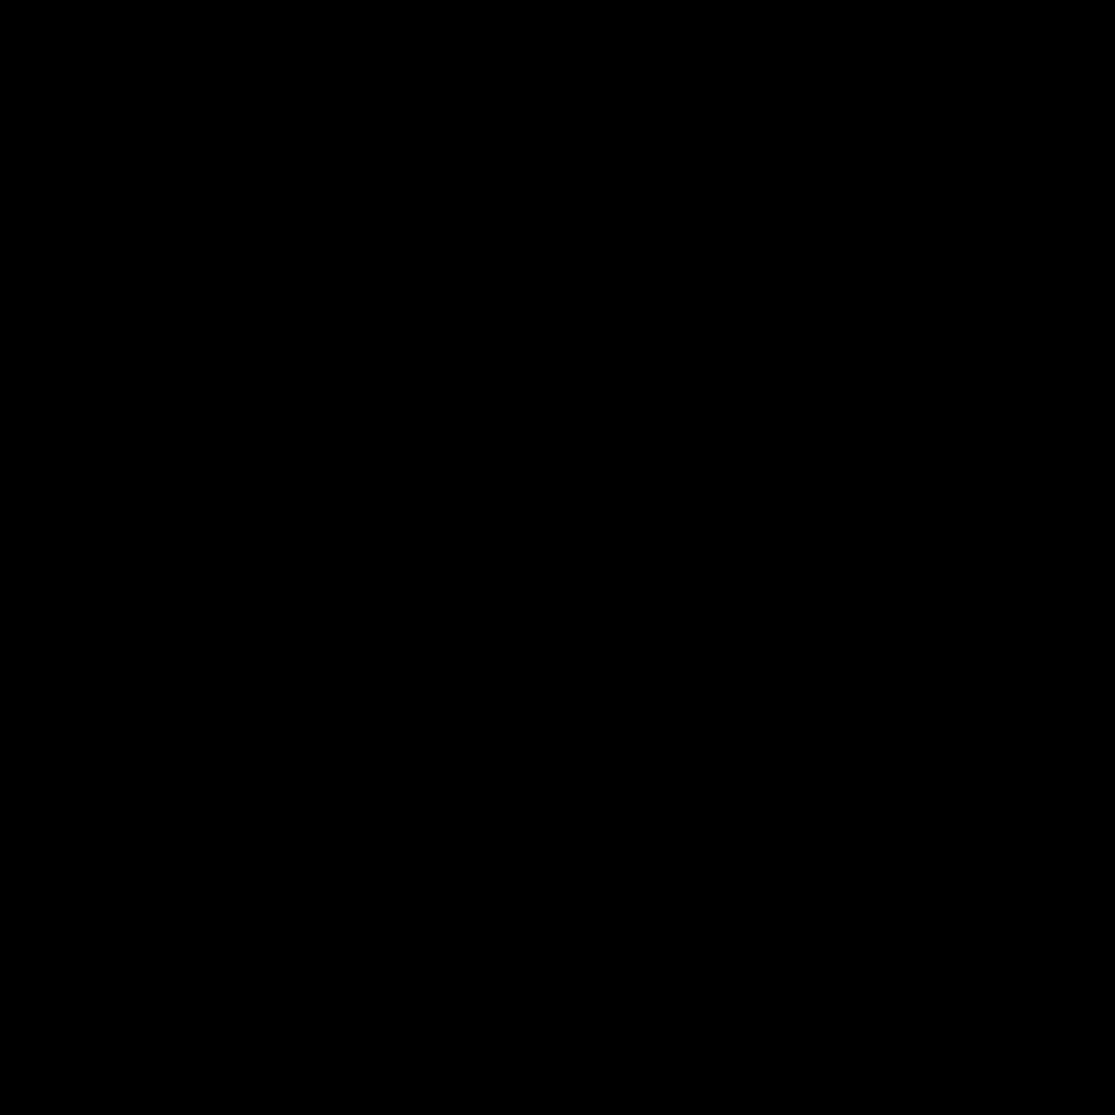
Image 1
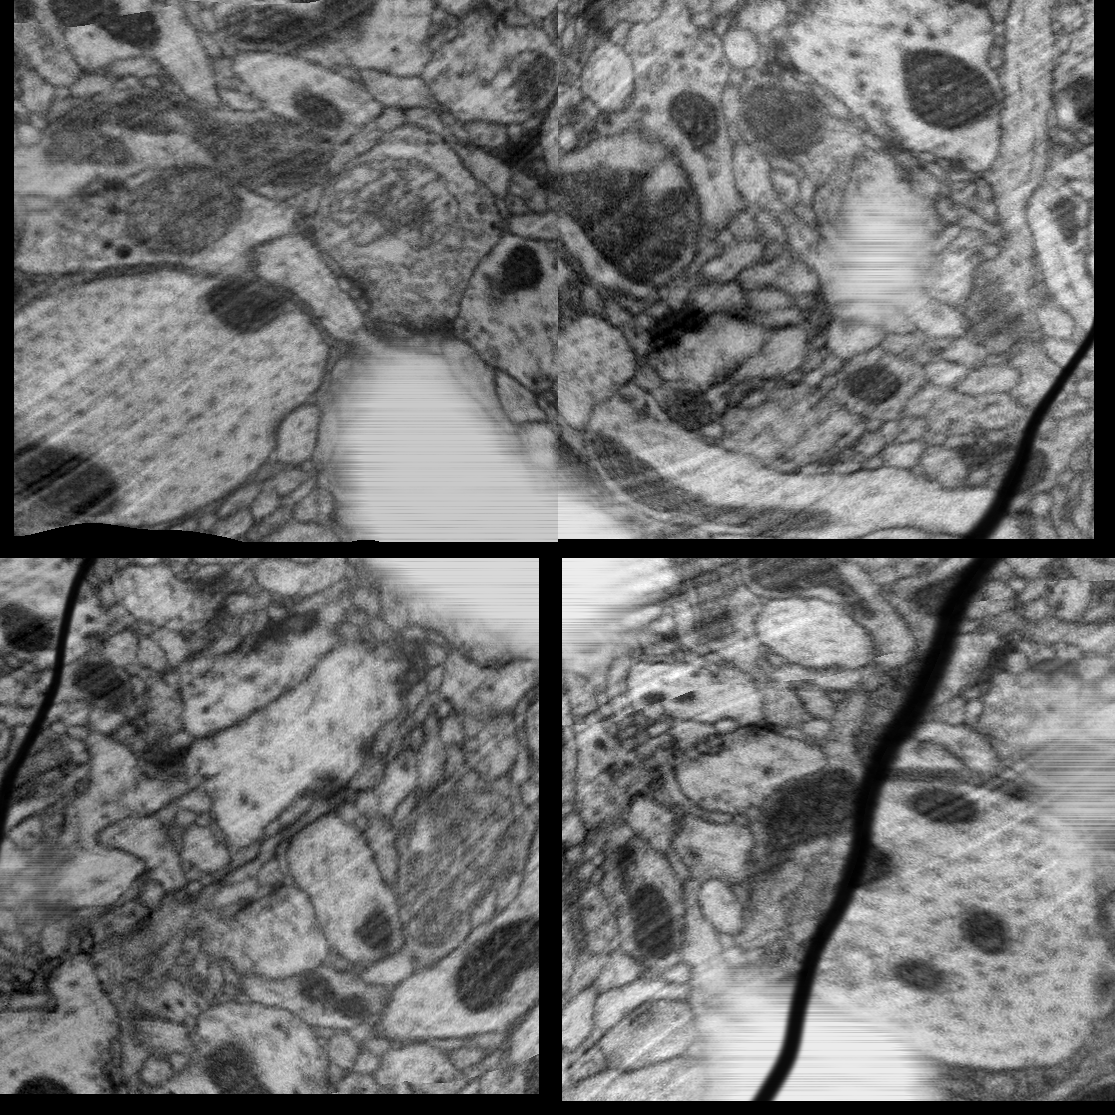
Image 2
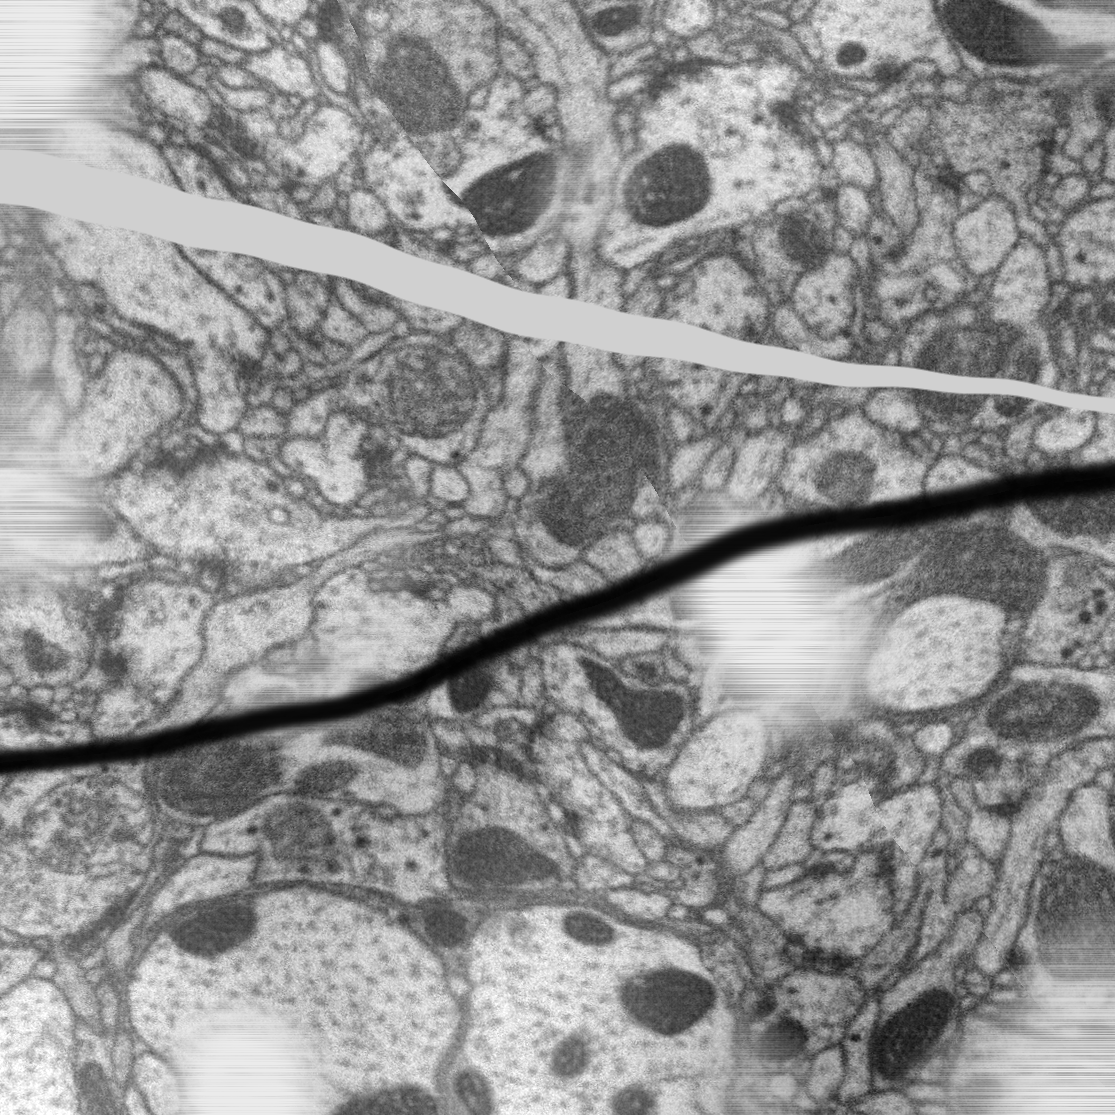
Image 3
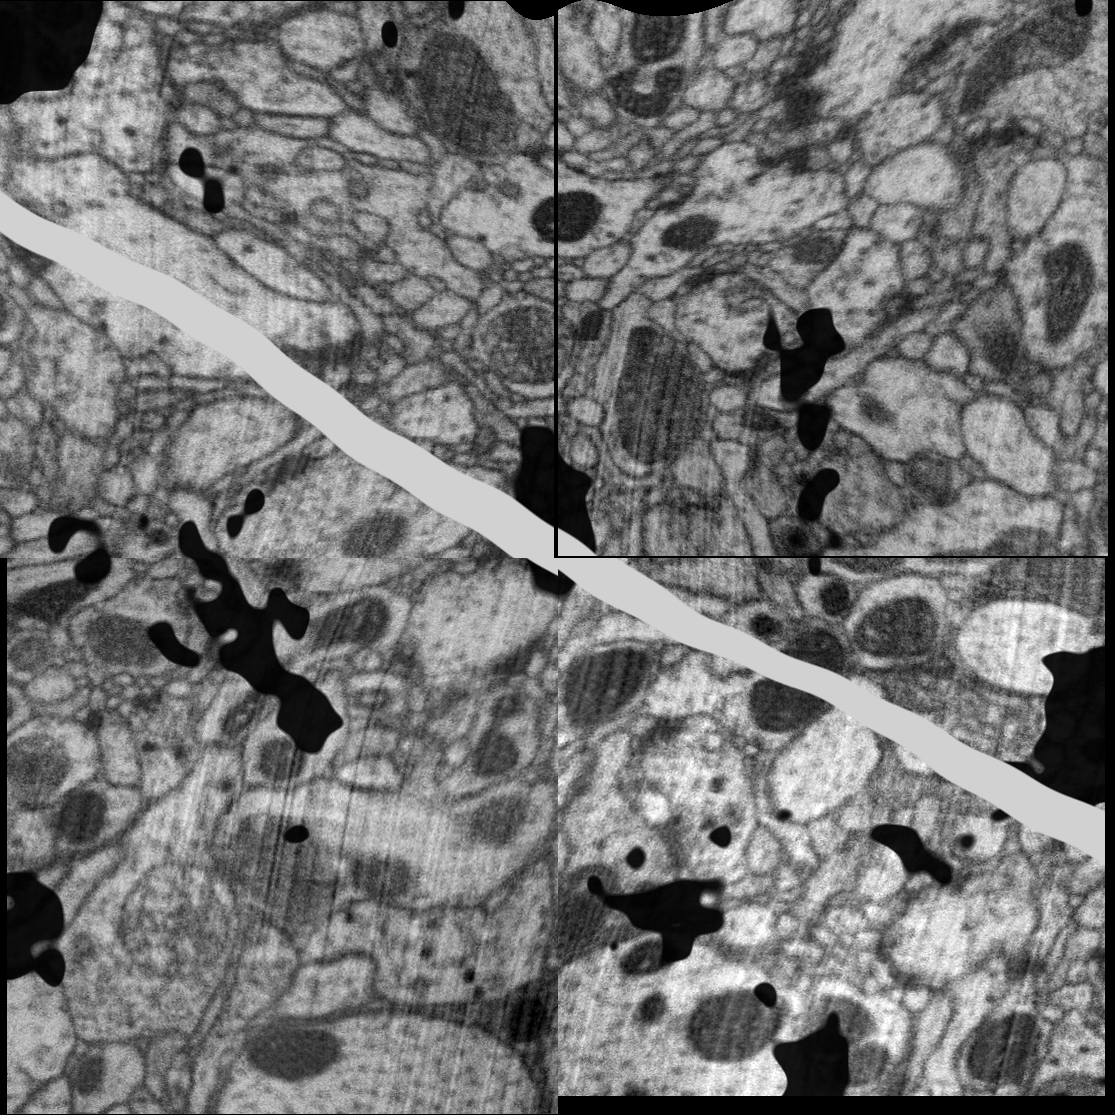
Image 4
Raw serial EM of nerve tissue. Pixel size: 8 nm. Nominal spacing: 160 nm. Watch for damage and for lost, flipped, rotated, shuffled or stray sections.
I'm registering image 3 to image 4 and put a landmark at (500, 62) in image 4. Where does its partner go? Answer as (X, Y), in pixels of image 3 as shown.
(449, 21)

